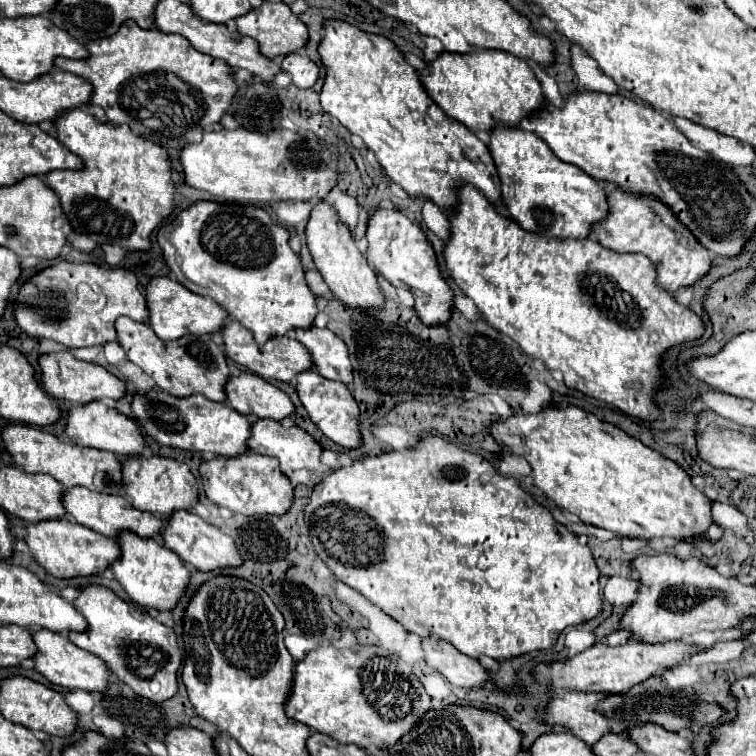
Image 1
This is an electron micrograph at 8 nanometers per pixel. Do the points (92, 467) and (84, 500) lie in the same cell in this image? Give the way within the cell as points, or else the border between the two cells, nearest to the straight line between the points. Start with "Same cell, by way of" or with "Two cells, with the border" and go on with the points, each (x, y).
Two cells, with the border (67, 490), (72, 489), (72, 487), (80, 486), (86, 488), (87, 490), (98, 492), (99, 494), (125, 496)

